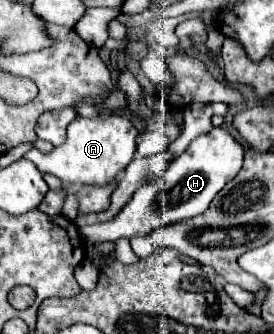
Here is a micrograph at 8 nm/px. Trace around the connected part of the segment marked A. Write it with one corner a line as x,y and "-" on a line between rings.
99,113
95,117
77,117
67,127
65,143
53,147
53,151
41,153
37,149
31,149
25,153
25,157
33,161
41,173
51,173
65,185
103,185
111,183
131,163
135,153
135,137
137,129
129,119
121,115

